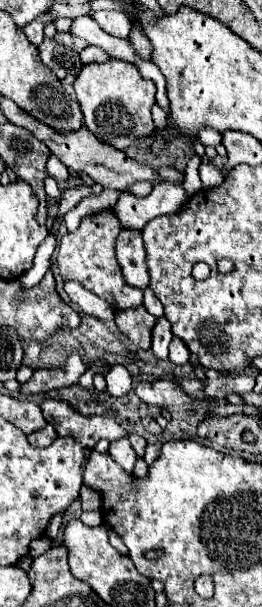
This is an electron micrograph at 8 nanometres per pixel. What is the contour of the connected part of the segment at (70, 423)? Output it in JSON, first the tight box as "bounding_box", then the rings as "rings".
{"bounding_box":[40,400,128,448],"rings":[[[44,400],[40,406],[46,422],[54,426],[58,436],[72,436],[84,448],[92,448],[100,438],[108,438],[112,442],[128,434],[116,420],[106,416],[86,418],[64,400]]]}

